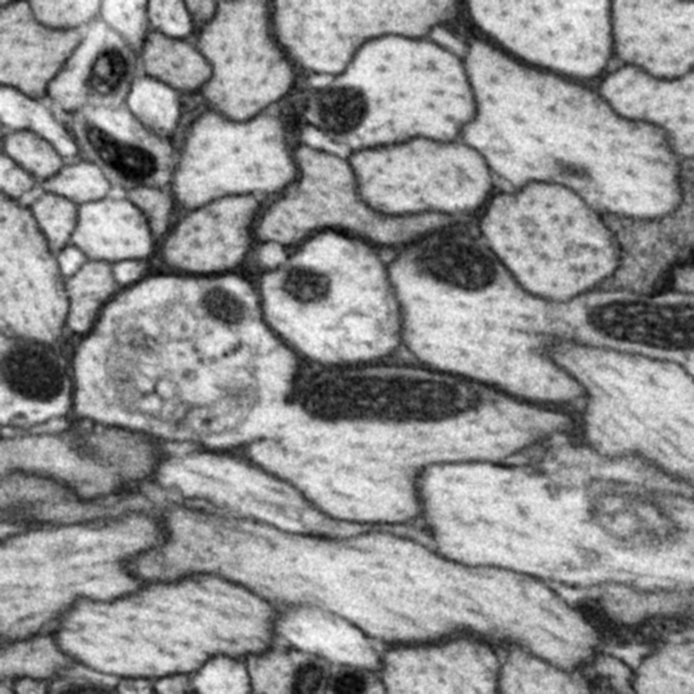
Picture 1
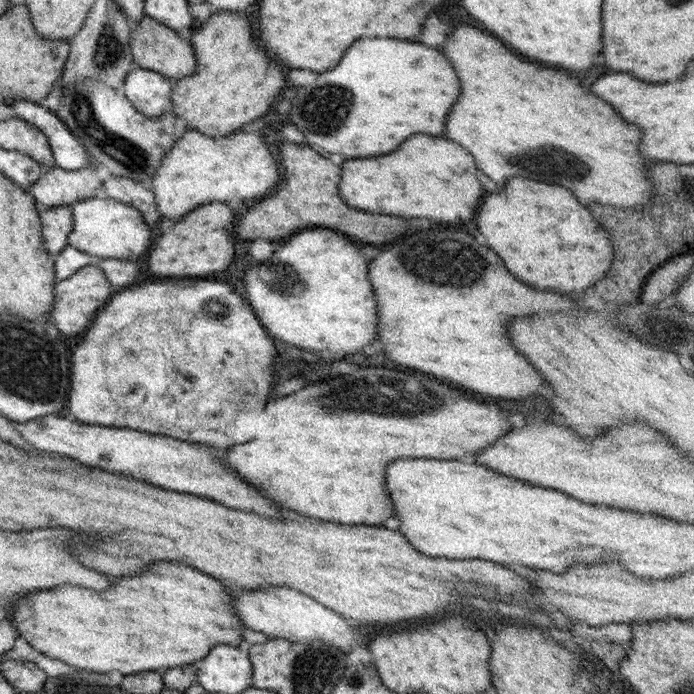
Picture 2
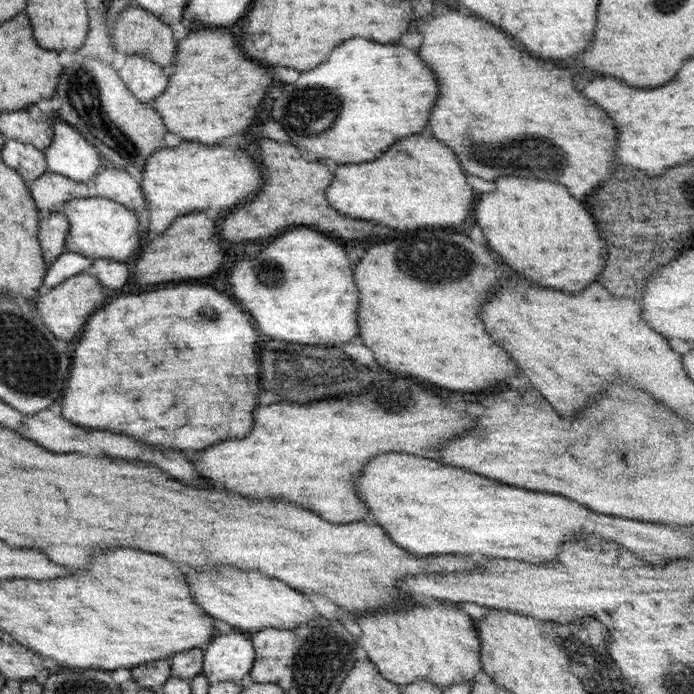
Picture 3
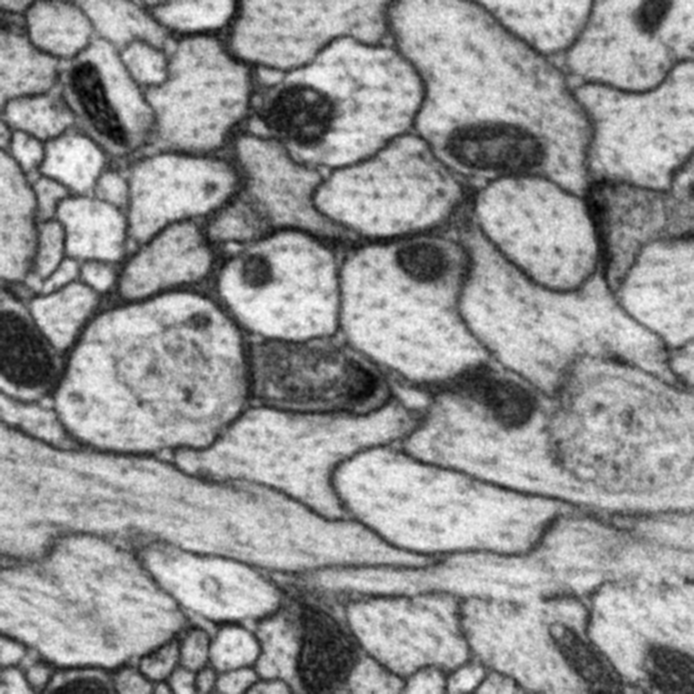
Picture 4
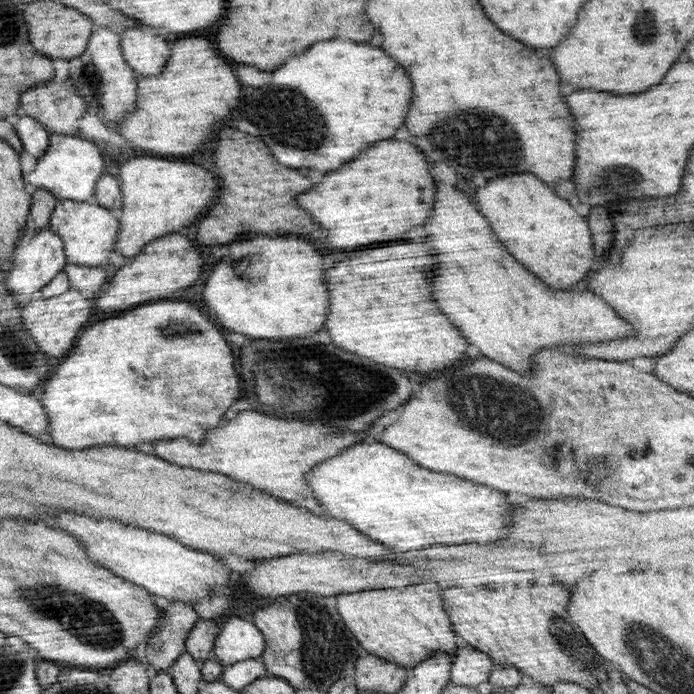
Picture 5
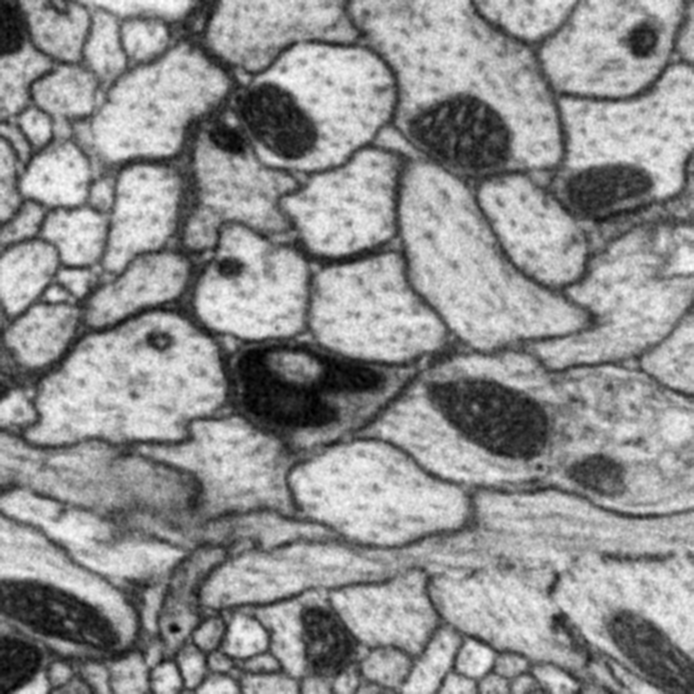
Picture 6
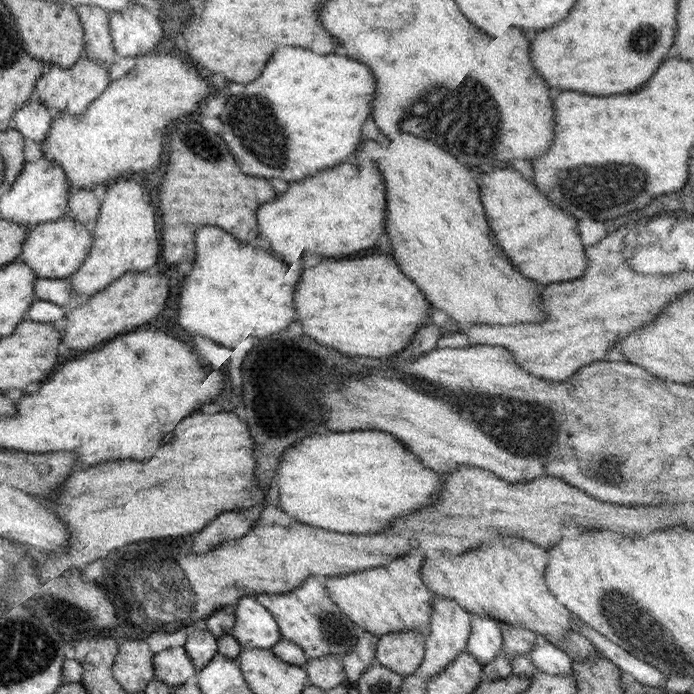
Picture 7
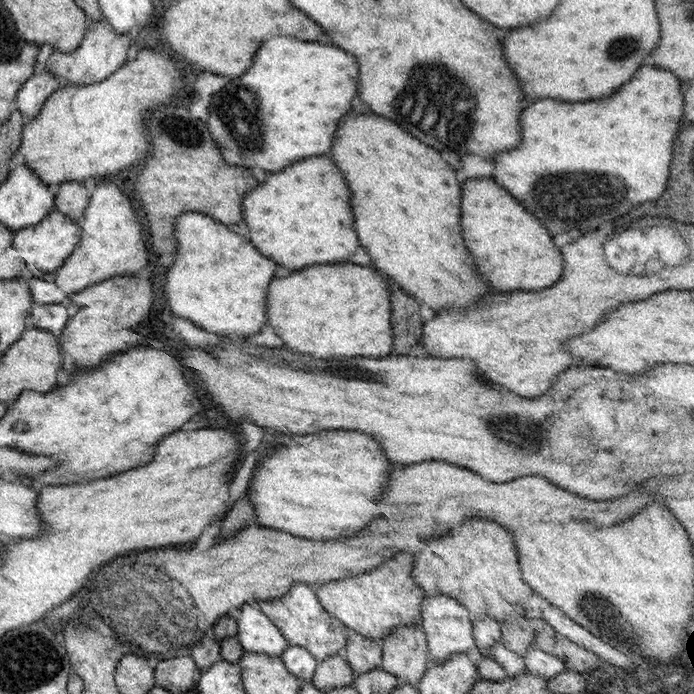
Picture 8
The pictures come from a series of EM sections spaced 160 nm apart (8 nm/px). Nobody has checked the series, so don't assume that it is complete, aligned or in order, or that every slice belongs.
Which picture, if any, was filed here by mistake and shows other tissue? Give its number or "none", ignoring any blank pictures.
none

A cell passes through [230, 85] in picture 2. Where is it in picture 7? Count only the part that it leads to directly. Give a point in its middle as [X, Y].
[123, 132]

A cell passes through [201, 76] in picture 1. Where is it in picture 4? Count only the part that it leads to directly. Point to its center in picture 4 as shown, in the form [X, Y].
[121, 21]

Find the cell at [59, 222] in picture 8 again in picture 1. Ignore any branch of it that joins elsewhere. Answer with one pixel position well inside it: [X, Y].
[115, 231]

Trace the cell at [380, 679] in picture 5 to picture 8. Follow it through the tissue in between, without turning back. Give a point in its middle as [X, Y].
[405, 654]

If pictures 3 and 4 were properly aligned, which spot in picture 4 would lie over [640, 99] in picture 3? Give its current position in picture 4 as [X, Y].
[640, 99]

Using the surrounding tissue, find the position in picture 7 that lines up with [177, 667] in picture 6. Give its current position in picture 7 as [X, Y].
[183, 660]

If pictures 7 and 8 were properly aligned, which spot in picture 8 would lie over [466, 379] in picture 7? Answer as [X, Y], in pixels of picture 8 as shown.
[453, 381]

